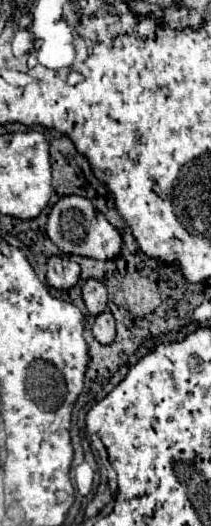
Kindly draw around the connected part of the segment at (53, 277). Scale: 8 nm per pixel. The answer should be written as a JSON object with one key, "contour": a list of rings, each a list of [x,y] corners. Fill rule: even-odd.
{"contour":[[[67,255],[51,257],[47,261],[47,283],[55,289],[67,291],[79,281],[79,265]]]}

